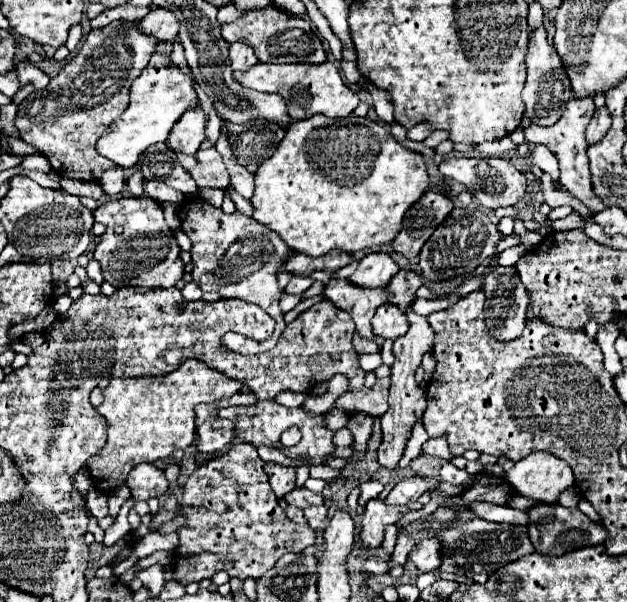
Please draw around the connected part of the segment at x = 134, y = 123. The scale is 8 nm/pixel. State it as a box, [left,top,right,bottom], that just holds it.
[97,52,199,168]

